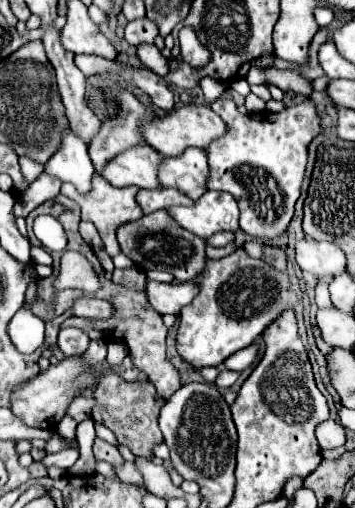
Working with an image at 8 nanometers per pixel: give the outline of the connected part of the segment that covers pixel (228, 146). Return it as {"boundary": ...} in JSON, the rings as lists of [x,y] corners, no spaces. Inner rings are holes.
{"boundary":[[[219,97],[209,105],[227,125],[227,133],[215,139],[205,151],[209,161],[207,189],[227,191],[241,209],[239,225],[255,239],[271,241],[279,237],[291,217],[307,165],[307,147],[321,131],[319,115],[311,99],[281,113],[239,113],[231,97]],[[273,179],[279,187],[273,187]]]}

